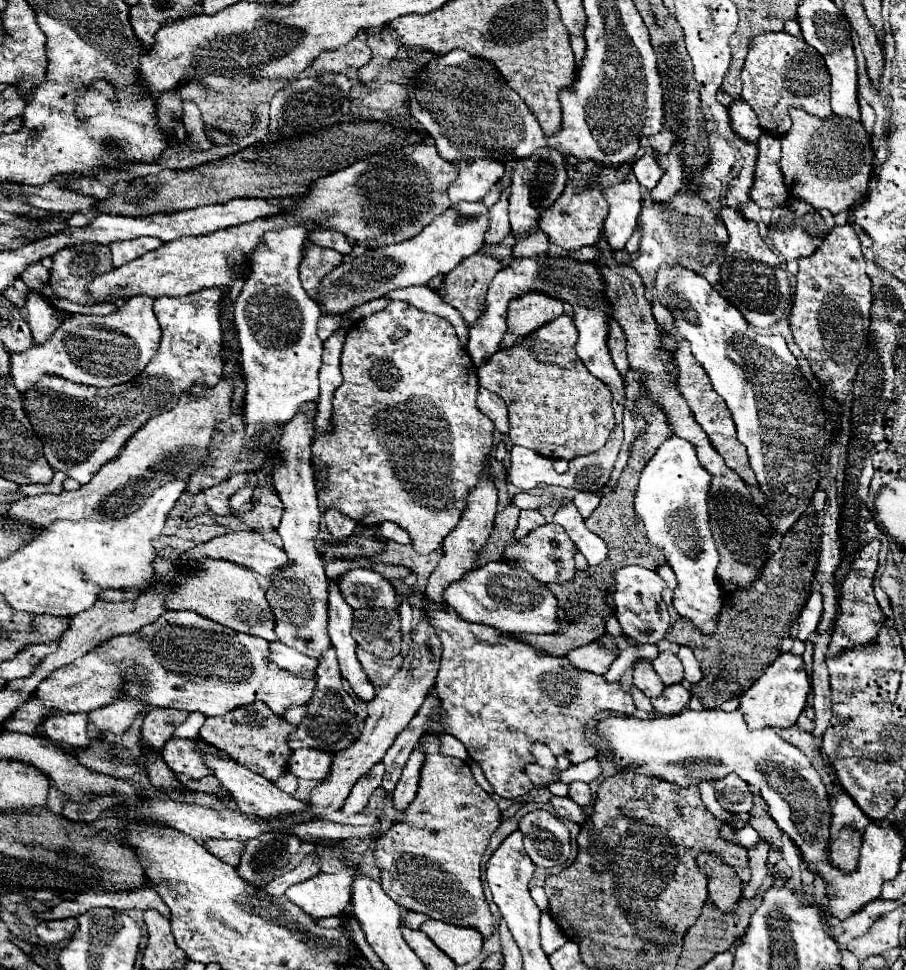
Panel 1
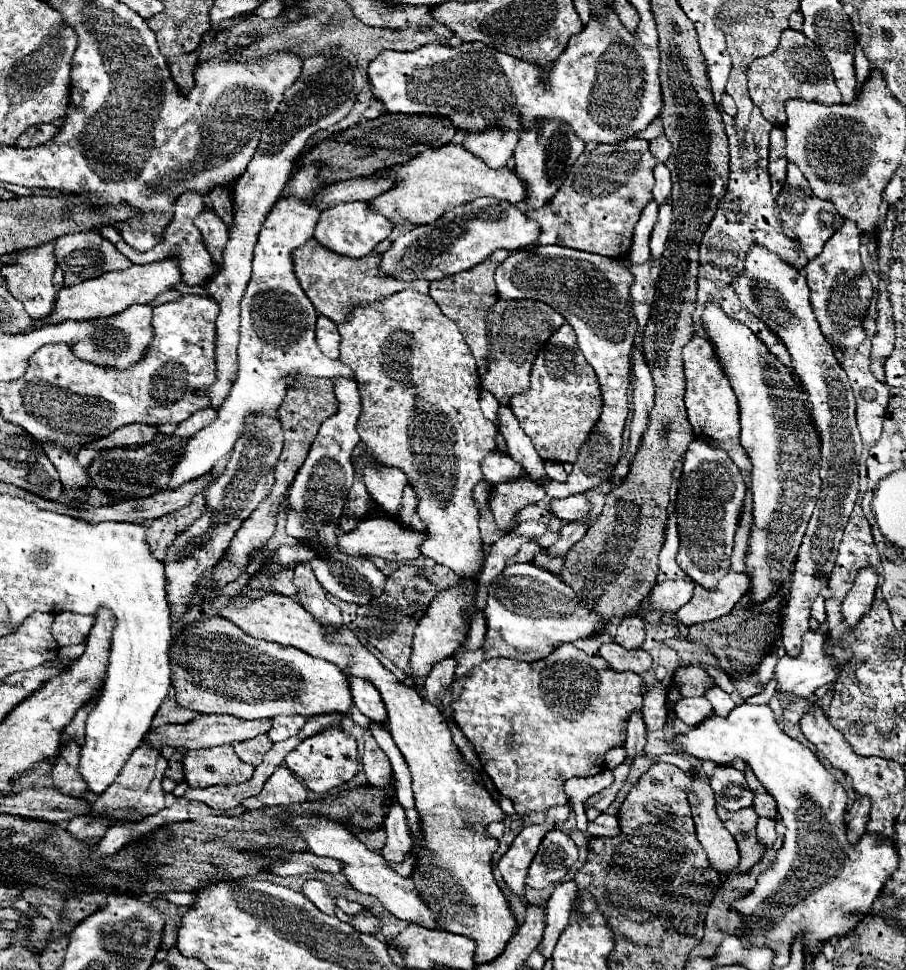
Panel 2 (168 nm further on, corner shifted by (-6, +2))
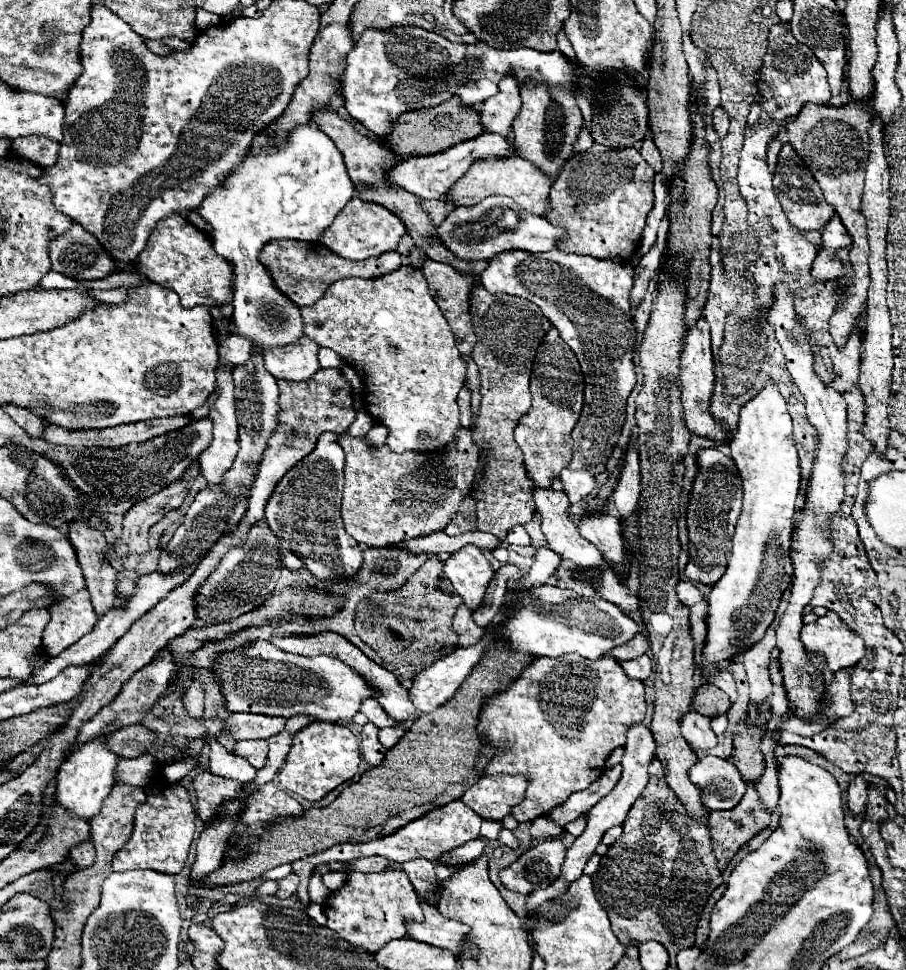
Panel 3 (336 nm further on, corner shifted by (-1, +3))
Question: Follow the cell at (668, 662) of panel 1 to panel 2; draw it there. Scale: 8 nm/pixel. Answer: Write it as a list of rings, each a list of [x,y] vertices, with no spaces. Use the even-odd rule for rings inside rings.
[[[693,665],[679,667],[675,671],[673,679],[679,685],[679,691],[683,697],[701,697],[701,695],[705,695],[705,691],[709,687],[715,685],[715,679],[711,679],[705,669],[693,667]]]

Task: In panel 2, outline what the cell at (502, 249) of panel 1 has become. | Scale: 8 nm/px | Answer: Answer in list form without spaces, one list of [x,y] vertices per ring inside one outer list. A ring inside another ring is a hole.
[[[629,137],[629,141],[615,145],[587,145],[555,197],[541,209],[527,211],[527,217],[539,221],[543,229],[537,245],[563,245],[611,259],[627,259],[633,229],[643,207],[653,199],[653,167],[657,163],[649,153],[649,143],[641,137]]]

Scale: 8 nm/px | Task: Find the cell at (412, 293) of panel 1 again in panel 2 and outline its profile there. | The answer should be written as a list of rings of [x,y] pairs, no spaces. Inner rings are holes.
[[[309,239],[291,257],[293,257],[295,275],[297,275],[303,291],[315,305],[317,313],[329,317],[333,323],[343,323],[355,303],[371,303],[371,301],[383,299],[395,291],[403,291],[403,289],[415,289],[421,293],[429,293],[429,281],[423,281],[423,279],[421,281],[399,281],[397,277],[383,273],[381,253],[371,253],[367,257],[353,259],[353,257],[333,253],[331,249],[319,245],[319,241]]]

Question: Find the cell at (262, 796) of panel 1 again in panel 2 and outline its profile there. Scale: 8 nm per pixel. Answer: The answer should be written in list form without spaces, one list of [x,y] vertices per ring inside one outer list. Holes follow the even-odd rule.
[[[297,815],[297,819],[293,821],[293,825],[297,825],[297,829],[301,831],[303,839],[307,841],[311,853],[319,855],[319,857],[333,857],[337,861],[341,861],[345,867],[343,867],[343,873],[347,875],[347,881],[361,893],[367,893],[367,895],[373,895],[377,897],[383,907],[395,915],[397,919],[401,921],[407,921],[407,923],[415,923],[415,925],[423,925],[425,929],[443,929],[439,925],[439,913],[431,911],[425,901],[417,895],[417,889],[413,885],[413,881],[409,877],[401,877],[397,875],[389,865],[387,861],[379,855],[379,853],[373,853],[369,851],[363,843],[357,841],[357,837],[353,833],[349,833],[343,825],[337,825],[333,821],[327,821],[325,817],[315,817],[315,815]]]

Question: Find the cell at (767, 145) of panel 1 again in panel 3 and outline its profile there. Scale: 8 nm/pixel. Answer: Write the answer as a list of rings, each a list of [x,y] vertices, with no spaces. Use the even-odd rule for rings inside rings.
[[[772,136],[770,138],[770,144],[768,144],[768,168],[770,168],[770,172],[776,170],[776,162],[778,162],[780,148],[782,148],[782,144],[780,144],[778,136]]]

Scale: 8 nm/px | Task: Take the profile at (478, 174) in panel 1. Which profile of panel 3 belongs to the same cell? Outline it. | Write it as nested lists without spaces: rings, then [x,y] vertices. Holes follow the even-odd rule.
[[[510,76],[502,78],[500,92],[490,100],[486,100],[478,112],[484,132],[496,132],[506,138],[512,132],[512,126],[520,108],[522,104],[520,104],[518,84]]]

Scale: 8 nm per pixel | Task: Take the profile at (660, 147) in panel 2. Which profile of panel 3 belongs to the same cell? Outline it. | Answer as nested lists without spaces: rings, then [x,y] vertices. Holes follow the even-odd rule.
[[[646,138],[644,142],[642,142],[642,148],[640,148],[640,154],[642,154],[642,158],[656,170],[656,172],[660,172],[662,170],[662,158],[660,158],[660,150],[656,148],[656,144],[654,144],[654,140],[652,138]]]

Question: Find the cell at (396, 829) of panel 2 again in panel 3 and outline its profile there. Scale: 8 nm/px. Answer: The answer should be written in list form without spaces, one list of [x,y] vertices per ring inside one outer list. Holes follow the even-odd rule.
[[[388,868],[380,874],[350,872],[344,888],[328,896],[324,912],[328,916],[328,928],[338,932],[350,944],[366,948],[372,954],[388,940],[406,938],[406,920],[422,920],[418,896],[402,868]]]

